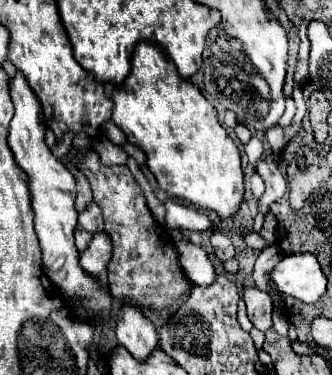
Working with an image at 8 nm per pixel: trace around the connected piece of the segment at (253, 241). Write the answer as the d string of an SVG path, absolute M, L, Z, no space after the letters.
M250 232L246 234L243 238L244 242L247 246L255 249L255 250L263 250L272 245L272 243L263 240L258 234L255 232Z

